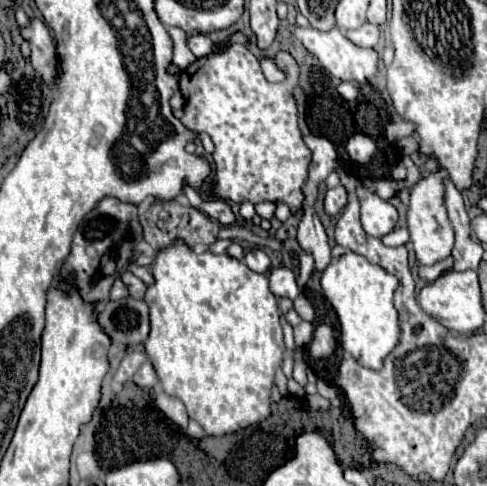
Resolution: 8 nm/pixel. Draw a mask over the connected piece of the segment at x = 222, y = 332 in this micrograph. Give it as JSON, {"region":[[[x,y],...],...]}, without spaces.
{"region":[[[174,240],[170,246],[158,250],[154,262],[152,262],[152,276],[154,276],[154,284],[148,286],[146,294],[144,294],[144,302],[150,308],[150,336],[144,342],[146,354],[150,358],[150,362],[154,364],[154,370],[160,378],[160,384],[164,388],[166,394],[176,396],[184,402],[188,416],[194,418],[208,436],[222,436],[222,434],[230,434],[236,432],[244,426],[262,422],[270,416],[270,390],[274,384],[274,370],[280,368],[282,364],[282,354],[284,354],[284,342],[282,342],[282,326],[280,326],[280,312],[278,312],[278,300],[276,296],[268,290],[268,276],[252,272],[242,260],[236,260],[228,254],[212,254],[210,250],[196,254],[184,240]]]}

